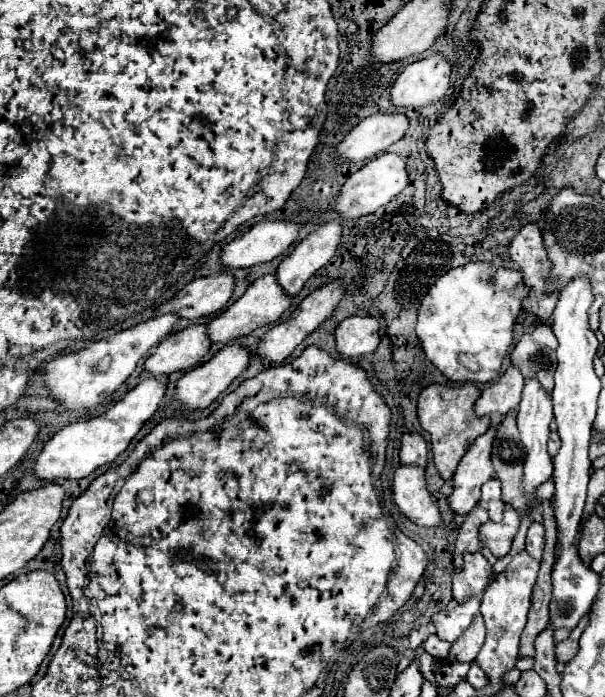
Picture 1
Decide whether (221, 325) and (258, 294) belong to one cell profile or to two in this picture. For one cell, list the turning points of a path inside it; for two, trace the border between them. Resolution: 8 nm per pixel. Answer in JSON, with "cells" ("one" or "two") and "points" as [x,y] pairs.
{"cells":"one","points":[[242,314]]}

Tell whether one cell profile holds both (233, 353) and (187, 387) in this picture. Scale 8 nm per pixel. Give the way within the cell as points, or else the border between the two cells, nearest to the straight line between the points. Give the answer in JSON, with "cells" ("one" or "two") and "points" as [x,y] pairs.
{"cells":"one","points":[[209,368]]}

